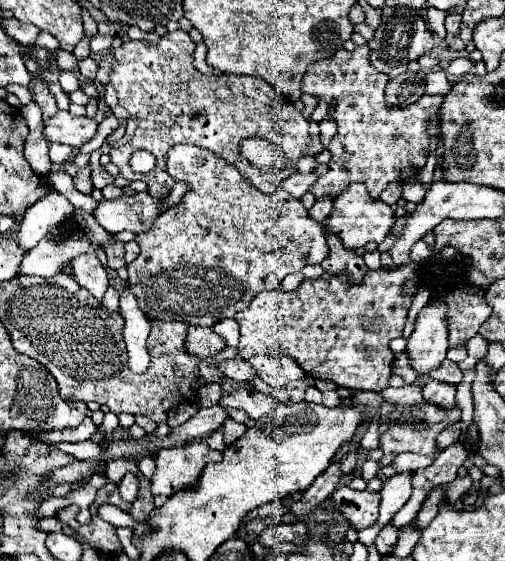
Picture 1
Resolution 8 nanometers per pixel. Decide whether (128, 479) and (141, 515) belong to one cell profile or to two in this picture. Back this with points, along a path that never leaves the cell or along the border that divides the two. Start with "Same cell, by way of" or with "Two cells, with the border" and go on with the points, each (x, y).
Two cells, with the border (133, 503), (136, 500), (136, 497), (138, 496), (138, 479)

